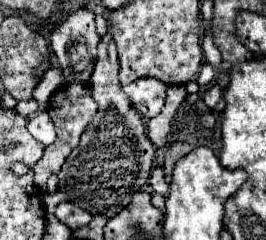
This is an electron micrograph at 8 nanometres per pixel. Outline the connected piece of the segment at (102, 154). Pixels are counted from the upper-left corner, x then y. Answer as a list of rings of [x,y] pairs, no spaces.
[[[104,35],[98,45],[98,59],[90,77],[92,95],[98,103],[98,115],[88,131],[82,135],[80,145],[68,155],[62,171],[58,173],[60,187],[54,195],[44,193],[46,215],[52,215],[60,201],[68,201],[88,211],[90,215],[114,217],[122,207],[130,205],[134,193],[138,193],[150,179],[154,167],[156,149],[146,135],[142,115],[130,105],[130,99],[122,93],[118,81],[118,55],[110,35]]]

